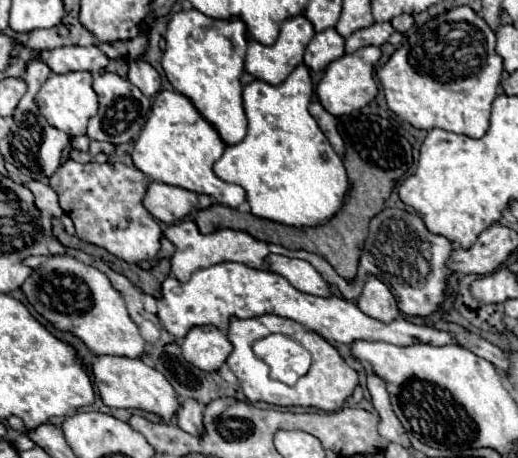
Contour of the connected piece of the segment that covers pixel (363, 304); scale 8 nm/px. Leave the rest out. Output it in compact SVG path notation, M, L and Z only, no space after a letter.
M373 274L367 276L367 282L365 282L365 288L363 288L363 294L357 300L357 306L365 314L369 314L373 318L381 318L381 322L391 322L391 320L401 316L389 286Z

